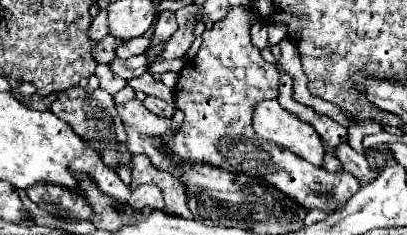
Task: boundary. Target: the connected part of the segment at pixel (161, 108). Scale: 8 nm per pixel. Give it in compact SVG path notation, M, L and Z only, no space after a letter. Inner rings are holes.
M147 96L143 104L145 104L145 108L147 108L147 110L151 110L153 114L163 116L163 118L171 118L171 116L175 114L175 108L173 108L171 104L167 104L165 100L155 98L155 96Z

